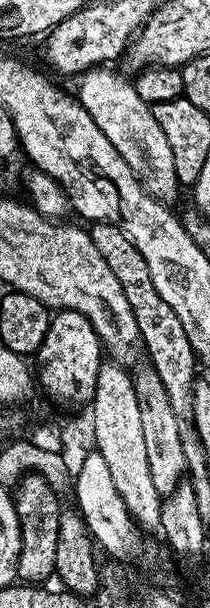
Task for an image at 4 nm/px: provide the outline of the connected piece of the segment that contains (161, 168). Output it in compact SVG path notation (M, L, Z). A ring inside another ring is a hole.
M113 67L86 69L80 74L81 81L75 88L75 96L81 105L95 119L95 127L111 139L111 147L123 155L123 163L131 167L131 171L141 185L162 203L173 203L179 192L175 175L175 155L171 155L171 143L167 143L167 135L163 135L163 127L155 120L153 106L139 99L139 91L135 91L130 78L120 77Z

